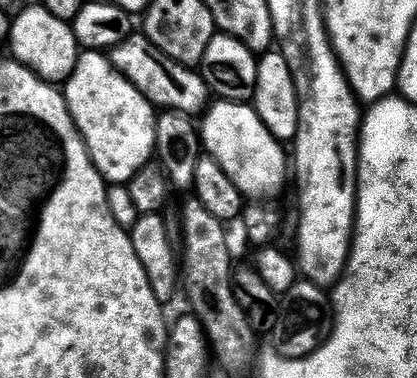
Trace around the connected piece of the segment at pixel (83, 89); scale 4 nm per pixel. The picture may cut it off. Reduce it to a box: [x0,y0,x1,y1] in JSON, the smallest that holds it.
[64,52,156,184]

